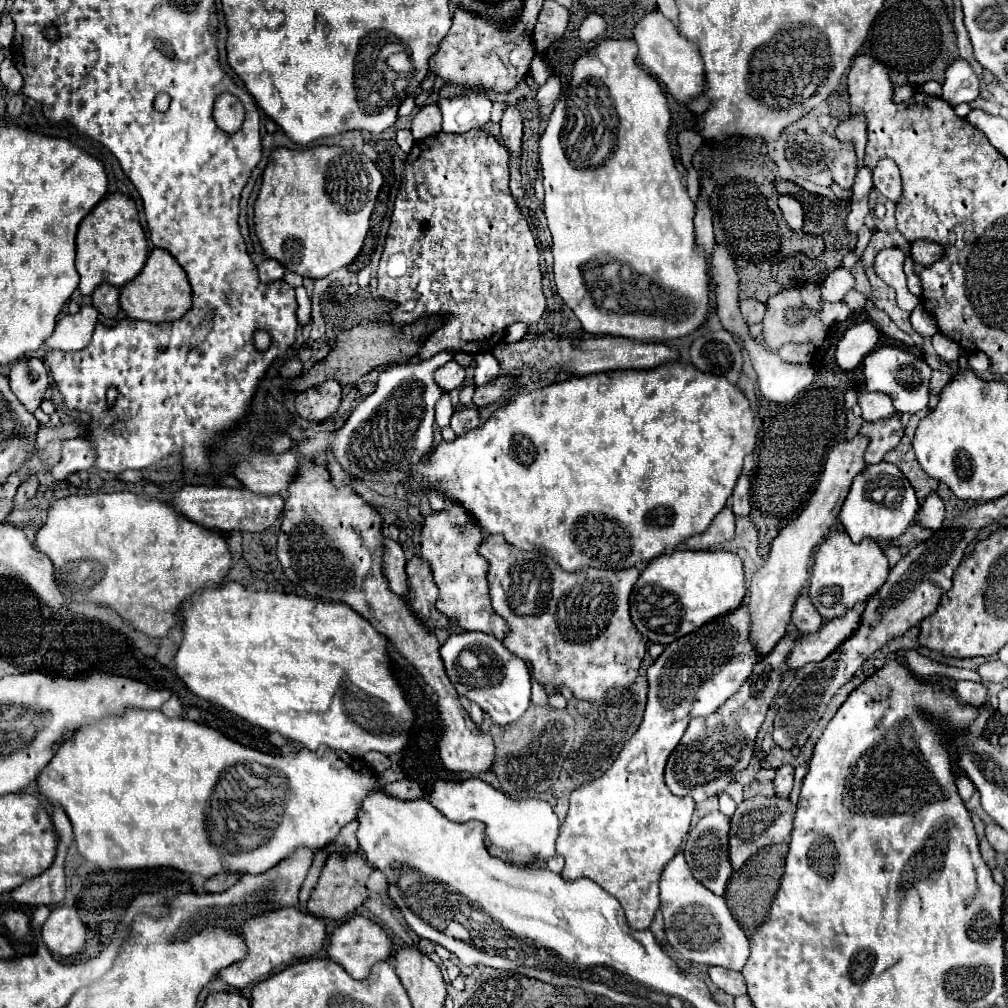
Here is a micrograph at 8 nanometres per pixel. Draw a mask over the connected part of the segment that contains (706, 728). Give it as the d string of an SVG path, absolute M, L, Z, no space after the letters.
M782 638L774 652L764 656L764 660L754 666L748 680L724 706L720 706L712 716L694 718L688 724L680 744L674 748L666 764L666 784L672 794L692 796L694 802L702 802L724 792L724 788L734 780L736 772L748 766L754 754L756 734L766 718L770 702L778 692L782 672L786 672L784 654L788 654L788 648L794 642L796 638Z

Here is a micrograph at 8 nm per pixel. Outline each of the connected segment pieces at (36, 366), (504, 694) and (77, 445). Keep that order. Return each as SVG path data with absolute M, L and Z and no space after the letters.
M22 358L12 366L8 378L12 392L22 400L22 404L30 412L34 412L42 404L44 392L50 384L44 362L38 358Z
M454 632L440 646L446 674L460 696L476 702L496 724L518 720L530 704L530 674L522 658L512 654L500 640L484 632Z
M86 438L64 440L62 460L52 468L52 478L56 482L60 482L72 472L94 468L94 462L96 462L96 452L92 450L92 446Z

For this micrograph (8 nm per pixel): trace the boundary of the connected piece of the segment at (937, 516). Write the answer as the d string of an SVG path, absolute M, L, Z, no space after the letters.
M936 492L928 494L924 498L924 502L920 504L920 510L916 512L914 522L928 528L928 530L940 530L942 520L944 520L944 502L942 502L942 498Z

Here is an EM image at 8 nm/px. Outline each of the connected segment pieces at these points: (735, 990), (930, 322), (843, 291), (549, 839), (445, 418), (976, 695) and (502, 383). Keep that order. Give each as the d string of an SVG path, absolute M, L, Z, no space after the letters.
M712 966L708 970L708 976L720 990L724 990L730 996L746 994L746 982L744 982L744 976L740 972L734 972L734 970L728 970L728 968L720 968L720 966Z
M918 304L918 306L912 310L912 318L910 318L910 320L912 320L914 330L916 330L918 334L926 336L926 338L930 338L930 336L934 336L934 334L938 332L934 318L924 310L922 304Z
M836 268L834 272L828 274L828 278L820 288L822 288L822 298L826 302L840 302L854 288L854 276L846 268Z
M470 778L464 782L438 780L428 794L428 802L436 806L452 822L480 820L486 826L486 846L490 854L496 854L504 862L514 866L530 866L534 858L548 860L554 852L554 842L560 830L560 820L544 800L512 800L490 784Z
M444 392L442 398L440 398L440 404L436 404L436 424L440 428L448 426L452 412L454 412L454 406L452 406L452 400L450 400L450 392Z
M960 680L960 682L956 682L954 692L956 692L956 698L958 698L960 704L982 706L986 702L986 686L984 684Z
M500 376L500 378L496 378L496 380L492 380L492 382L484 384L484 386L478 386L474 396L472 396L472 404L478 406L478 408L488 406L488 404L496 402L508 388L510 388L510 378Z

